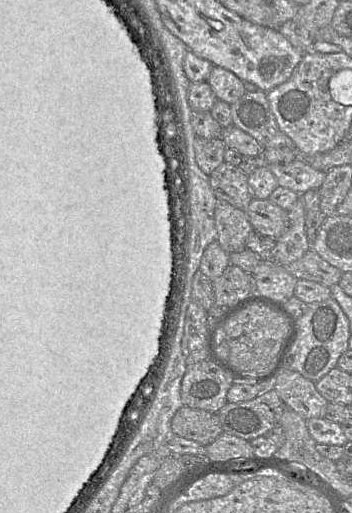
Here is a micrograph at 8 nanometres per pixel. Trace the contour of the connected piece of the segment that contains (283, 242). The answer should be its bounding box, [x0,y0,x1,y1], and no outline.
[274,197,310,266]

